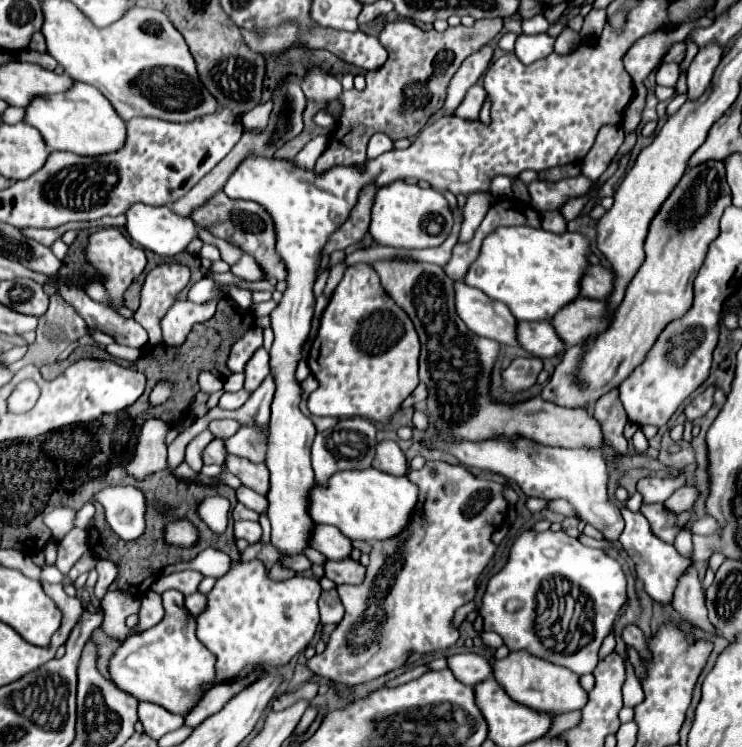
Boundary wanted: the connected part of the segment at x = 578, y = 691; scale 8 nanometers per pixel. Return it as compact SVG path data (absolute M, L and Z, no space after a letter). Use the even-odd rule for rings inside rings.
M511 652L507 658L497 660L493 664L493 678L503 686L503 690L509 694L511 700L535 712L543 712L551 716L565 714L571 710L581 710L583 704L587 702L587 692L593 688L595 683L593 674L575 676L571 670L539 660L537 656L531 656L529 652Z

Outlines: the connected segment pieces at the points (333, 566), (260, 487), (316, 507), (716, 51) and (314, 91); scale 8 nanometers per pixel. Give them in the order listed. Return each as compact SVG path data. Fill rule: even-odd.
M351 558L327 560L323 568L325 568L327 578L333 580L335 584L359 584L365 572L365 568L357 560L351 560Z
M227 454L227 460L225 460L225 468L229 472L233 472L243 486L259 492L259 494L267 494L269 490L269 472L267 472L267 466L265 464L255 464L251 460L245 460L241 456L235 456L235 454Z
M375 468L335 472L325 486L313 484L307 494L307 512L317 524L337 526L351 540L385 540L407 526L417 500L415 484L407 476L391 476Z
M709 42L703 48L699 48L697 56L693 58L687 70L687 86L689 86L691 100L695 100L695 96L701 96L707 90L707 84L711 84L711 76L719 66L719 60L723 58L723 54L725 54L725 48L715 42Z
M311 68L311 72L301 82L301 88L303 88L307 100L331 102L331 100L337 100L339 92L341 92L341 82L329 72Z

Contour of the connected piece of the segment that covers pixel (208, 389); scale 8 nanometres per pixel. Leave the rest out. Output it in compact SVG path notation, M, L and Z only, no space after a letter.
M203 372L203 376L199 376L199 386L200 390L205 392L205 394L211 395L213 392L223 388L223 382L217 378L217 375Z

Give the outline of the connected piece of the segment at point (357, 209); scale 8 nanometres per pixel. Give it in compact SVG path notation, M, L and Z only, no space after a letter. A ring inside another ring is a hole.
M367 184L361 188L357 204L353 206L349 218L341 224L341 228L337 228L329 236L329 240L323 248L323 254L331 254L335 250L345 250L347 246L357 244L365 238L367 228L369 228L369 216L371 216L371 204L373 204L375 192L377 192L375 184Z

